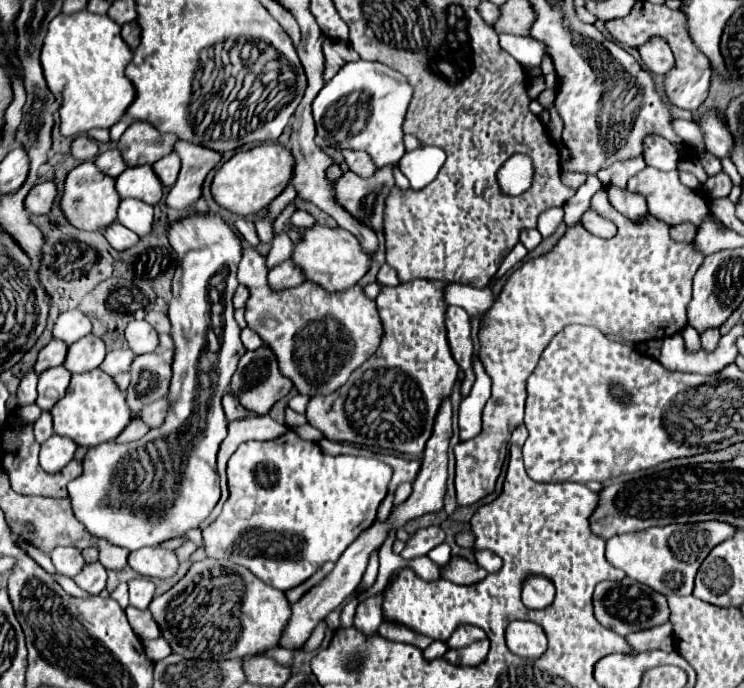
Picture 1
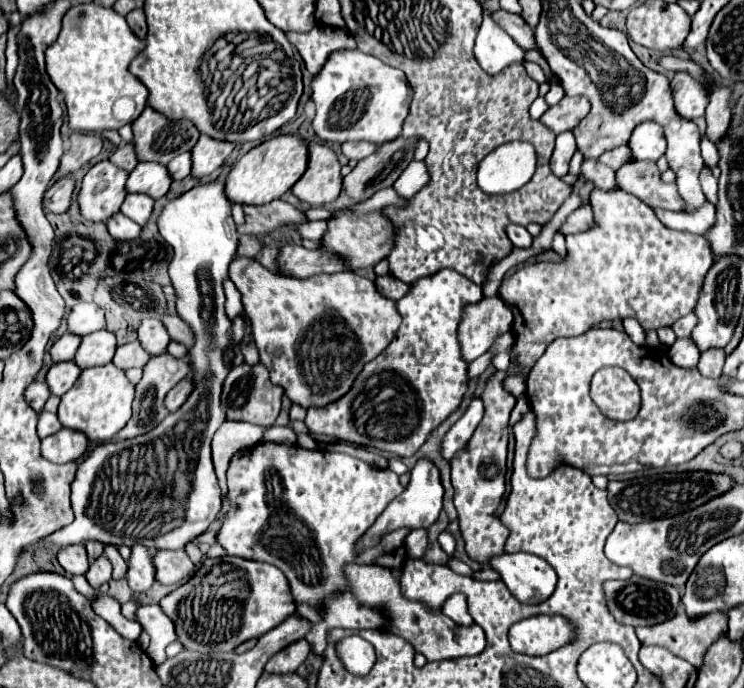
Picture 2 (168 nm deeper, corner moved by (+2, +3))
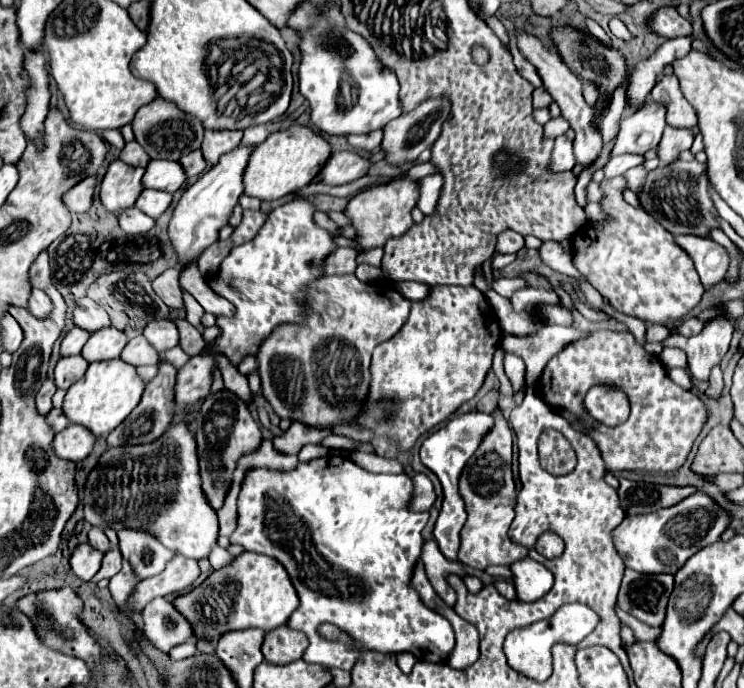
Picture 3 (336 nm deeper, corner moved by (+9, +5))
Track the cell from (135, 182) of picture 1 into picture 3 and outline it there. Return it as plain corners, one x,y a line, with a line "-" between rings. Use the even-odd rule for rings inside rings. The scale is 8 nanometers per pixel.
153,159
149,161
145,169
145,183
147,189
161,189
161,191
177,191
185,181
185,173
177,161
159,161

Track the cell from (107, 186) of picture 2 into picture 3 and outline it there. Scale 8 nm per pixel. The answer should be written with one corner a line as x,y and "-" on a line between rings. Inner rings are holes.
115,159
101,183
99,183
99,199
101,205
111,211
111,213
121,213
129,207
133,207
137,195
141,193
141,177
143,177
143,167
131,167
119,159

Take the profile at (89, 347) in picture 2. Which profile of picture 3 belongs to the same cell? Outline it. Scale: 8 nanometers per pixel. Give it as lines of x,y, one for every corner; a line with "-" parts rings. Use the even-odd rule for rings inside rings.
105,327
99,331
93,331
85,343
85,349
81,349
81,355
85,361
107,361
119,357
121,349
125,347
127,339
125,335
115,327

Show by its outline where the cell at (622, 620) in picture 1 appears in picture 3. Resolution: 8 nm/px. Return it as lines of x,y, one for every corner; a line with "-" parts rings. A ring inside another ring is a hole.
627,569
617,605
647,625
661,625
665,621
665,607
671,591
673,575
643,575

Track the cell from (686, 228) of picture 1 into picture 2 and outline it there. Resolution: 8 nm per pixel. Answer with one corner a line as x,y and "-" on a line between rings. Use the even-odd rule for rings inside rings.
704,203
702,207
692,212
669,211
656,207
654,213
668,227
678,229
678,231
692,231
698,235
704,235
716,223
716,215
714,215
716,207
712,203

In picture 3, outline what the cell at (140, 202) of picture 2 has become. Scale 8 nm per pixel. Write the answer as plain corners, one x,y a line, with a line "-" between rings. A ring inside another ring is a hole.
145,189
141,191
141,195
137,197
135,207
139,211
143,211
145,215
157,219
171,203
171,193
167,191
157,191
157,189

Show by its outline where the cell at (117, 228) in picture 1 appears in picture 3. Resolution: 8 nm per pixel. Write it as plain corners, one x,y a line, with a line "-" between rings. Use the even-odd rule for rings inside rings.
129,207
129,209
121,211
121,213
117,215
117,219
119,219
119,227
121,227
125,233
131,233
131,235
147,233
147,231
155,225
155,221
153,221
151,217
143,215
143,213
141,213
139,209
135,209
135,207

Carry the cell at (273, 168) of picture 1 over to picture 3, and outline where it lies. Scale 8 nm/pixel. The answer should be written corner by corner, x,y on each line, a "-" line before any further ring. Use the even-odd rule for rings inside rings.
291,125
283,131
277,131
257,145
249,155
249,163
243,175
243,193
257,197
259,201
275,201
293,191
299,191
321,171
329,153
329,143
303,125

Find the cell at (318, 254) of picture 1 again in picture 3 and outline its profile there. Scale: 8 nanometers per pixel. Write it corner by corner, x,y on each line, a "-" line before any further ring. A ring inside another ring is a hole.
397,179
387,185
377,185
357,193
345,207
345,217
351,221
351,227
357,231
355,241
361,245
363,253
375,247
383,247
389,239
401,237
411,225
411,209
417,201
417,185
413,179

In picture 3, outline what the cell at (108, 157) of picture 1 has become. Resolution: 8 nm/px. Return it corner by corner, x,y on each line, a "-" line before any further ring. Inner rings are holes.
137,141
125,143
125,147
119,153
119,159
133,167
145,167
149,163
149,155
143,151
143,147

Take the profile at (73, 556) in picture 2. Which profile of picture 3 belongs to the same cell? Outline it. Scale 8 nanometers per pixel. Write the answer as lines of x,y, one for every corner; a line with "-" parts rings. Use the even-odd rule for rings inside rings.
81,543
73,549
71,557
69,557
69,567
71,571
81,579
81,581
89,581
97,571
99,571
99,565
101,565
101,557
103,553

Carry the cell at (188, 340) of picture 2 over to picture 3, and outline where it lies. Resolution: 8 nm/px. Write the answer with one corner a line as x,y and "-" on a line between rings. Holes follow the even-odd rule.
175,319
173,323
177,323
179,329
179,345
183,347
183,351
187,351
187,355
197,355
201,353
201,349
205,347
205,339
201,337
201,333
187,321
187,319

